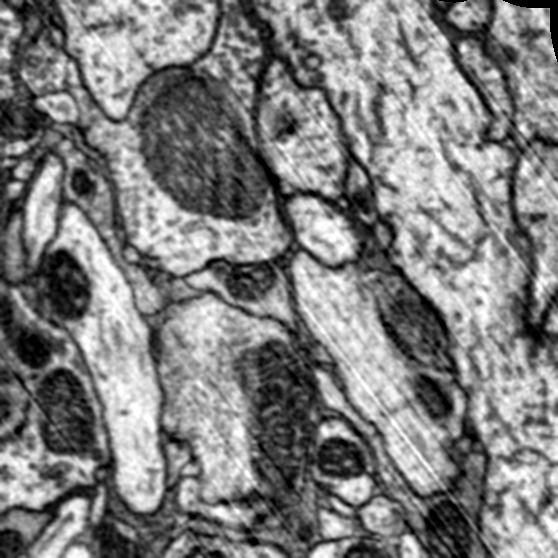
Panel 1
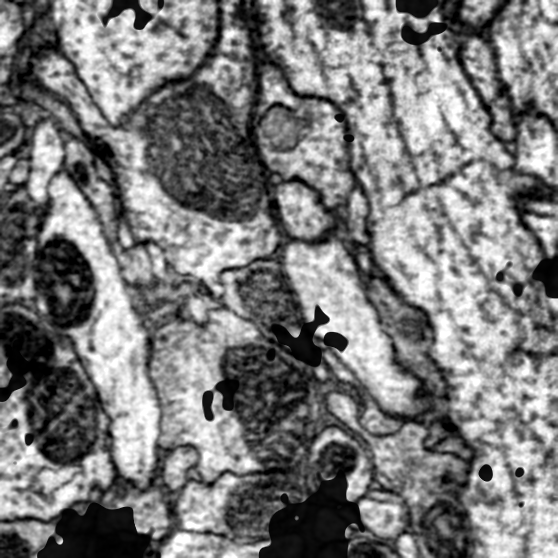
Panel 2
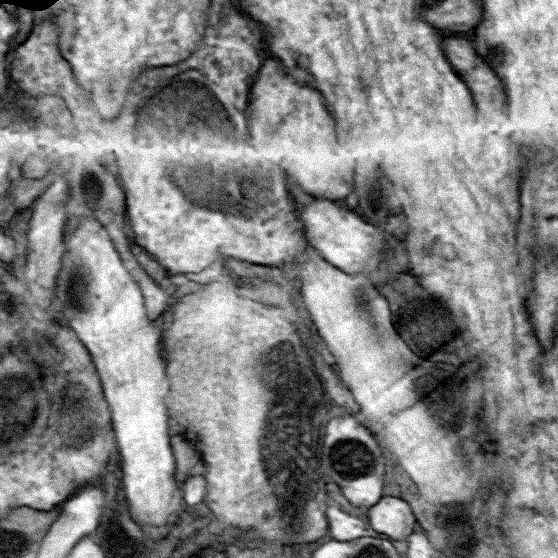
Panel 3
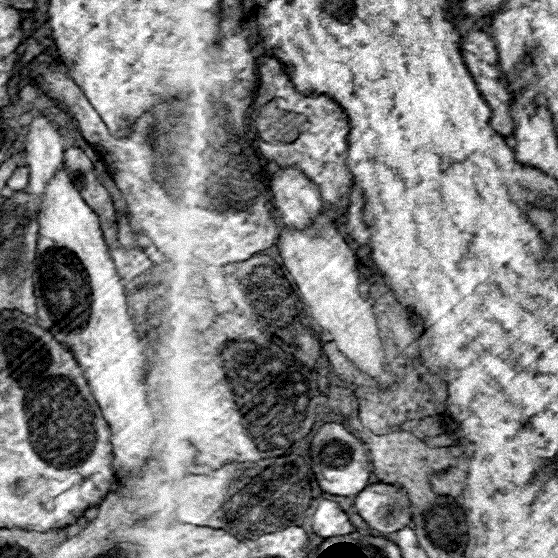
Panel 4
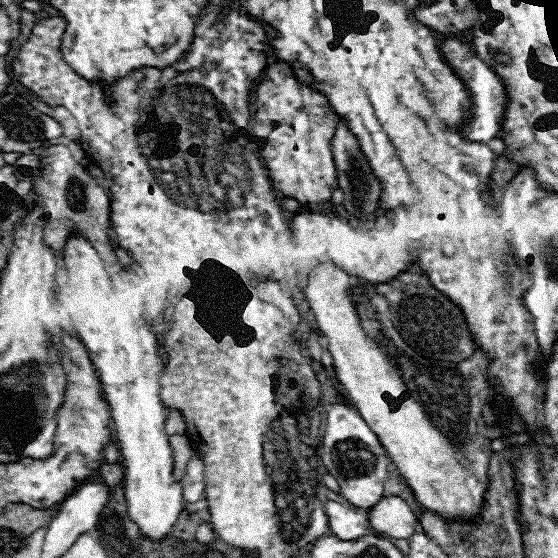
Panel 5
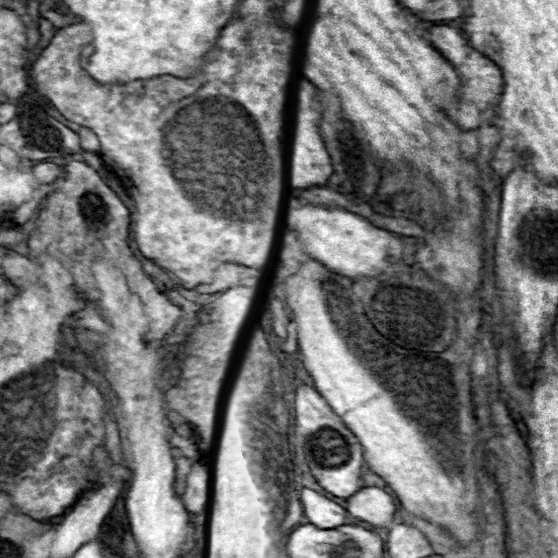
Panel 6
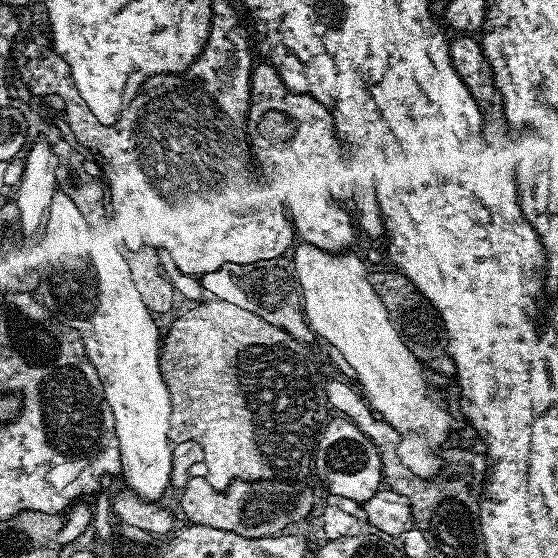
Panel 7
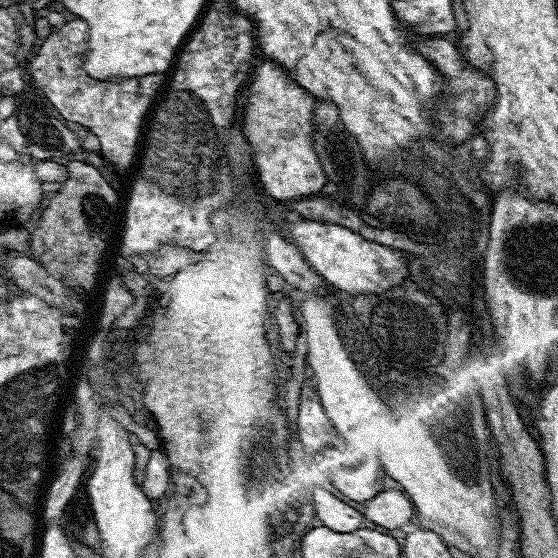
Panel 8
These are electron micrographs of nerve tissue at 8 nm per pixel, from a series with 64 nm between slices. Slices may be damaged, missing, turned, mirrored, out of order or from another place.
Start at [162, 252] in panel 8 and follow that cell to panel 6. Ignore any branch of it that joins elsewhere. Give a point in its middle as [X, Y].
[231, 275]

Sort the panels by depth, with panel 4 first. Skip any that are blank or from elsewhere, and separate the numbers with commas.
4, 2, 7, 1, 3, 5, 6, 8

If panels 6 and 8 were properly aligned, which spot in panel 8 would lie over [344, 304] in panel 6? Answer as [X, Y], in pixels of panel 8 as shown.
[347, 319]

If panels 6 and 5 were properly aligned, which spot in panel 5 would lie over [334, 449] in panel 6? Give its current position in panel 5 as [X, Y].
[360, 460]

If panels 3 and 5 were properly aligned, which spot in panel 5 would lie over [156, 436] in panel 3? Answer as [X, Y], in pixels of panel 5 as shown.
[155, 435]

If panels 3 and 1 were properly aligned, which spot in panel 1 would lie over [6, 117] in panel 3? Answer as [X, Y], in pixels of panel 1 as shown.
[15, 113]

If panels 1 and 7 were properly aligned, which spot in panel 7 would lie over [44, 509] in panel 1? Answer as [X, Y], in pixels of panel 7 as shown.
[51, 507]

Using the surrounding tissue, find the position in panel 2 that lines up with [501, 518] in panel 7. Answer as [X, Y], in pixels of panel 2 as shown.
[494, 520]

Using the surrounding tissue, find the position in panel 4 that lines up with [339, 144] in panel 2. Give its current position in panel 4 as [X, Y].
[339, 137]

